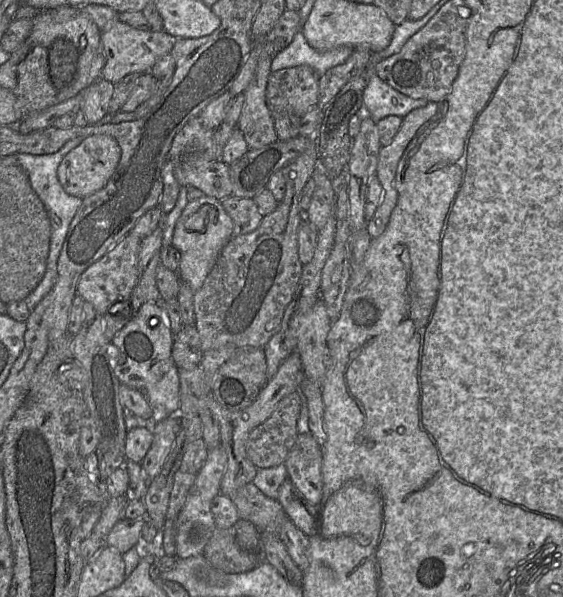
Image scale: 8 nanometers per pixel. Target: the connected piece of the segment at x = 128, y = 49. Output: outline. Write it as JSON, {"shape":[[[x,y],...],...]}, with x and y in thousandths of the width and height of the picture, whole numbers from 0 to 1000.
{"shape":[[[215,35],[192,40],[179,52],[178,65],[187,92],[187,109],[178,132],[201,141],[210,139],[227,124],[265,121],[282,97],[304,89],[311,75],[311,64],[293,52],[249,50]]]}

